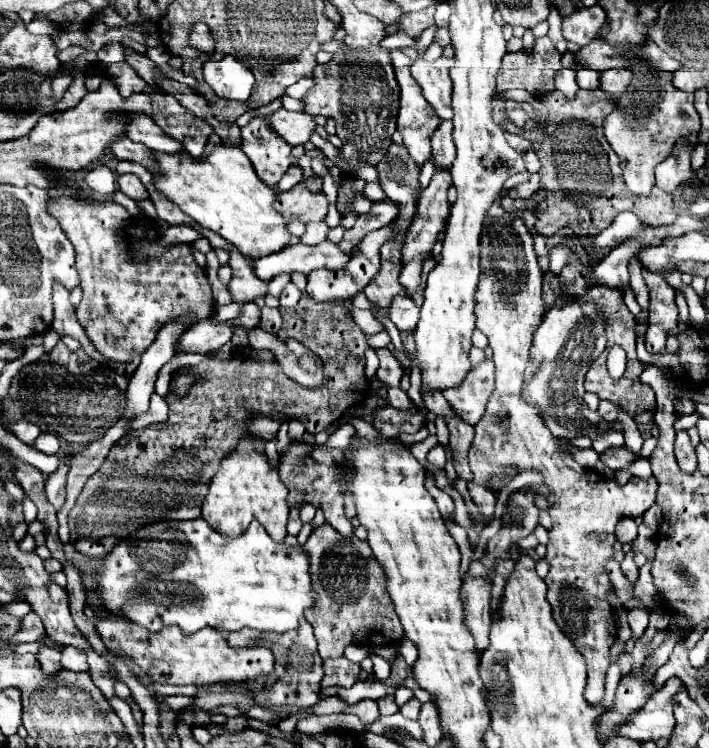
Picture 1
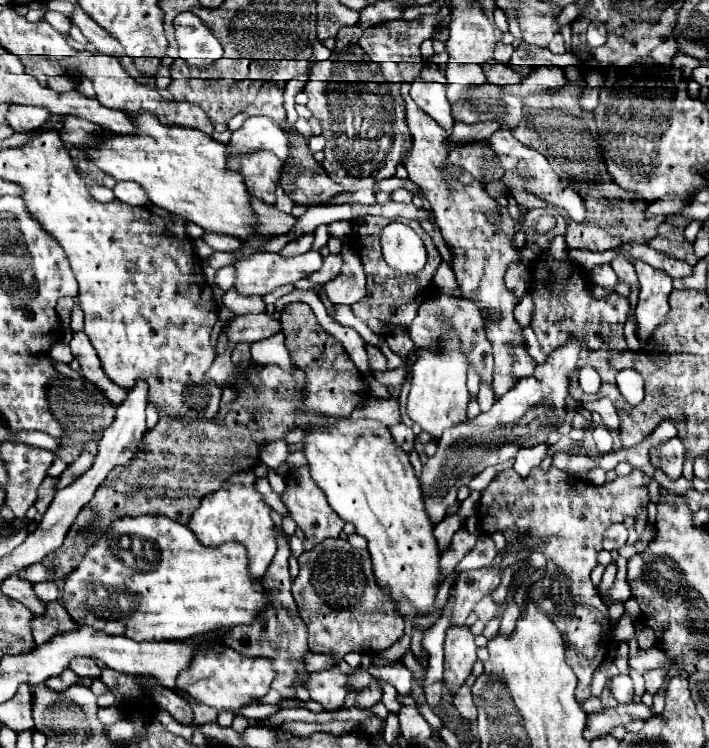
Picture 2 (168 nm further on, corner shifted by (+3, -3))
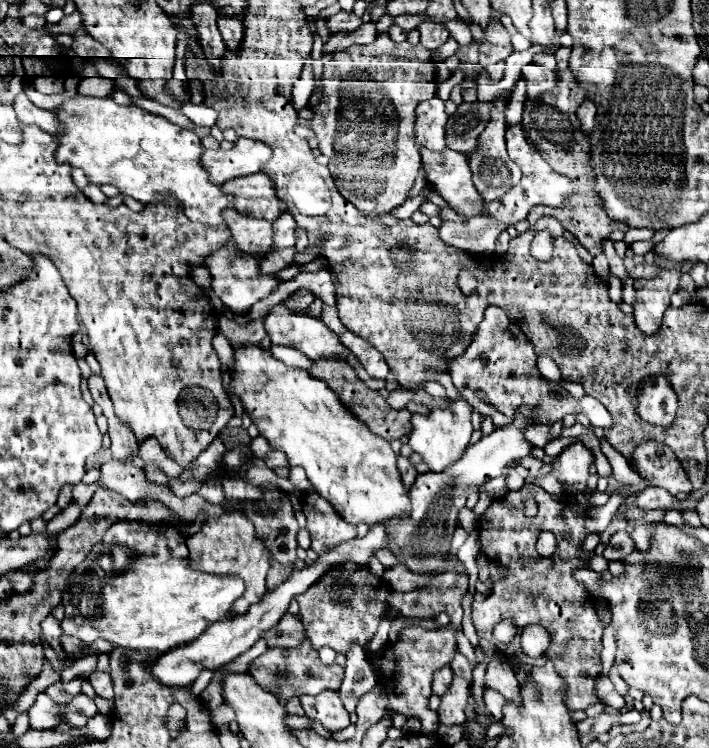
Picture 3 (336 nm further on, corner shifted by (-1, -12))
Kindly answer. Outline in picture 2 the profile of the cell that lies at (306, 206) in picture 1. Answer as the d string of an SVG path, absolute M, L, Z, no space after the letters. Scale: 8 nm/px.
M250 199L250 207L258 219L256 233L260 233L260 235L284 235L296 223L296 219L292 215L278 211L274 205L260 203L258 199Z

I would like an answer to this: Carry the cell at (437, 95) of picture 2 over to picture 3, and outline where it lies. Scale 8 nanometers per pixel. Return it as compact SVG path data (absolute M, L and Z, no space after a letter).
M434 96L432 100L420 102L416 108L418 146L444 150L446 148L446 122L448 122L448 114L444 108L444 100Z

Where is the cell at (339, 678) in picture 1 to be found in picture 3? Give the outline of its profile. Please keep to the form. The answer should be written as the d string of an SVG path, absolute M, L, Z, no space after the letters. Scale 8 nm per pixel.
M324 690L316 696L300 696L300 702L304 712L310 718L320 720L330 732L344 730L350 724L350 716L336 690Z

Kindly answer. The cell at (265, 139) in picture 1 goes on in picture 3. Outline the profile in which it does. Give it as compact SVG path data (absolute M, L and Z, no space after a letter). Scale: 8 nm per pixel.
M264 172L232 178L222 184L224 192L230 192L236 196L234 208L238 212L246 212L254 218L264 218L274 222L282 212L282 202L276 196L276 188L272 184L272 178Z

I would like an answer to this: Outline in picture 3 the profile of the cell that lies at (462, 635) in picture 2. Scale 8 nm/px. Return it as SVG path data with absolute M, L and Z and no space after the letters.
M454 676L438 708L440 724L464 724L466 722L464 708L468 704L468 696L470 696L470 682L464 680L462 676Z

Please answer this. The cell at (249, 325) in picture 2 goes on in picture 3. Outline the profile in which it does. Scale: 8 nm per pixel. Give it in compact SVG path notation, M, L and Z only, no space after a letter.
M276 306L276 308L272 308L270 314L264 318L264 328L266 328L266 334L268 334L268 338L272 340L272 344L284 344L284 346L296 348L296 350L300 350L302 354L306 354L306 356L312 358L312 360L316 360L316 358L332 358L332 356L344 358L344 360L348 360L348 362L354 366L358 378L362 378L364 382L368 382L370 389L378 391L386 386L386 382L383 380L372 380L372 378L364 372L364 368L360 366L360 362L354 358L354 354L352 354L348 348L344 348L344 346L340 344L338 336L336 336L334 332L330 332L328 326L326 326L322 320L318 320L318 318L310 318L308 314L294 314L294 312L288 310L286 306Z

